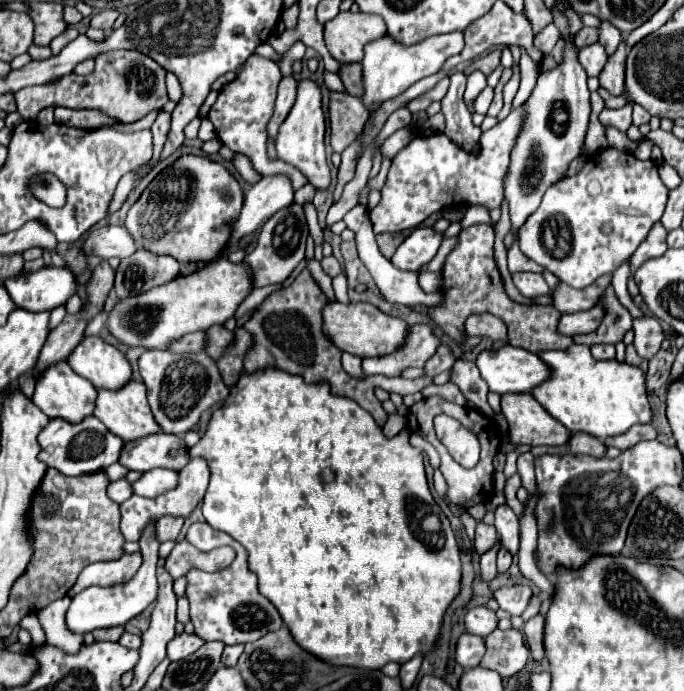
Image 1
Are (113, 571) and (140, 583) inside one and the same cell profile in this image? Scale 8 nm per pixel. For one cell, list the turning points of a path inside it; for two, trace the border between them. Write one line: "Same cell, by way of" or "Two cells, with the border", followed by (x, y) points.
Two cells, with the border (71, 597), (91, 586), (111, 587), (115, 584), (128, 582), (139, 571), (143, 563), (142, 552), (140, 551)

